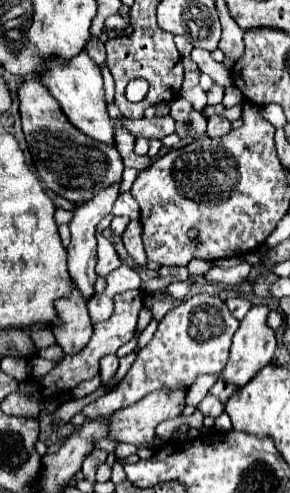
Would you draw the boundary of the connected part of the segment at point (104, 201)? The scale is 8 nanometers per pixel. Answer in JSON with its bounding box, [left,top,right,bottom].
[67,185,119,301]

